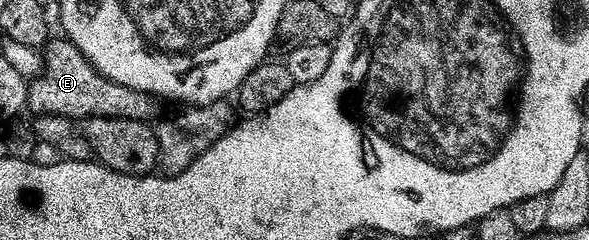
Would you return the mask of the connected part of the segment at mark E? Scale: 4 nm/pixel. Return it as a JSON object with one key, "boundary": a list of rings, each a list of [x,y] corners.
{"boundary":[[[65,37],[52,38],[42,52],[42,71],[30,80],[27,107],[36,116],[56,115],[70,121],[91,117],[121,117],[122,119],[154,120],[156,100],[143,91],[134,91],[115,81],[109,81]]]}

